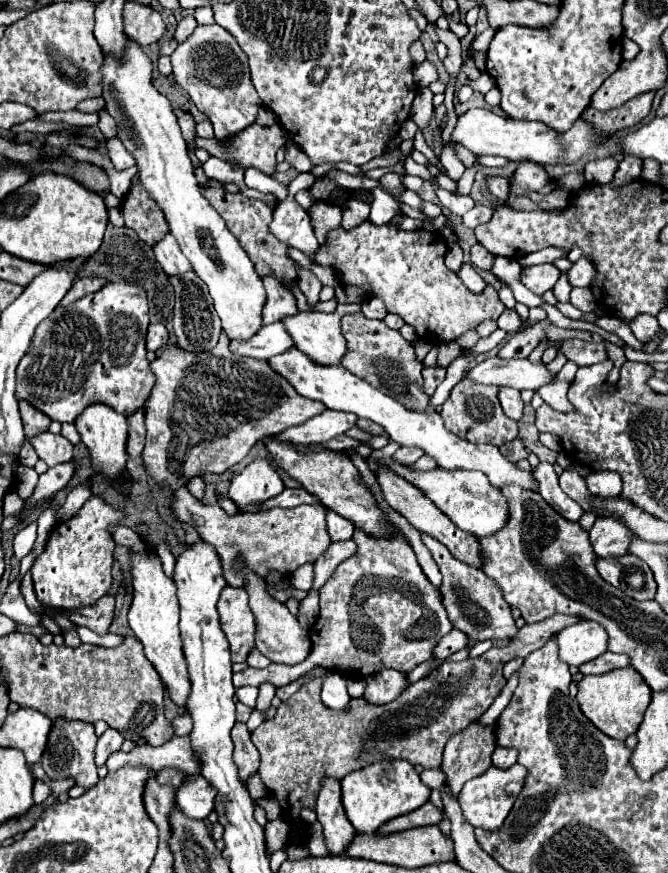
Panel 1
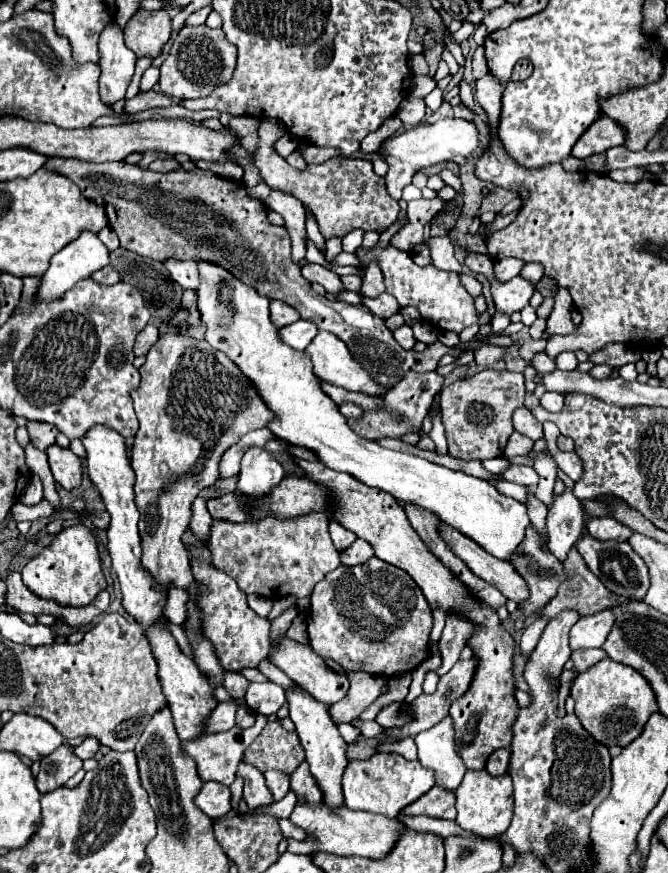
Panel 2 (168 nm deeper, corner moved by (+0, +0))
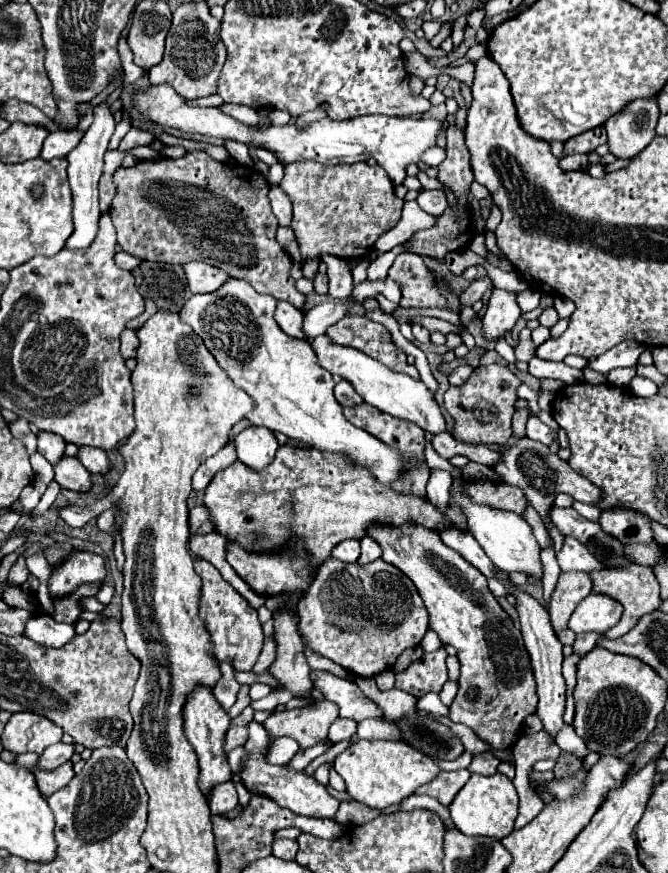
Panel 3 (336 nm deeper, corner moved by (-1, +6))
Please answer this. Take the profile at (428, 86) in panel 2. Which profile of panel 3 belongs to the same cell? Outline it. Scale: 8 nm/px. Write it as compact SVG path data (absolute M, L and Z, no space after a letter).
M416 50L404 54L404 66L406 66L406 72L408 72L408 74L416 74L416 76L420 76L422 80L440 74L440 70L434 68L434 66L430 66L428 60L426 60L420 52L416 52Z

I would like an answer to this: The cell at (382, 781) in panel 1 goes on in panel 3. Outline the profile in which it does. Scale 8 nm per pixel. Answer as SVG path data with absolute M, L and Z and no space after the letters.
M354 740L354 744L344 750L332 766L344 778L346 790L354 800L378 810L400 804L404 798L414 794L418 786L434 780L440 772L438 764L432 758L424 756L412 746L406 746L404 742L382 740Z

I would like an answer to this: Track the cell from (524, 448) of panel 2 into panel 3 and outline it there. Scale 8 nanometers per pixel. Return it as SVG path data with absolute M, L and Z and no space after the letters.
M518 408L518 410L514 412L514 418L512 418L512 430L514 430L514 436L516 436L516 438L526 436L526 434L524 434L524 428L526 428L526 420L528 420L530 414L532 414L530 408Z

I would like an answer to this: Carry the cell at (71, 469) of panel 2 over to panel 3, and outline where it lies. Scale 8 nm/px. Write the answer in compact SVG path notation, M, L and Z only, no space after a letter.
M64 456L56 466L54 466L54 480L60 484L64 490L74 490L74 492L88 492L92 488L90 472L80 464L78 458Z

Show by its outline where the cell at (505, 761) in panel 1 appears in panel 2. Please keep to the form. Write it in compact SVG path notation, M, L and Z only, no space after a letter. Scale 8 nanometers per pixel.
M497 750L497 752L493 752L491 756L489 756L489 760L487 760L487 766L485 766L485 770L489 772L489 774L493 774L493 776L501 776L501 774L505 774L507 772L507 768L509 768L509 756L511 756L511 752L509 750Z

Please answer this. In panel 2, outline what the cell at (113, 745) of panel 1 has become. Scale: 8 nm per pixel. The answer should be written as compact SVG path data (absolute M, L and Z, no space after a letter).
M91 736L91 738L85 738L85 742L81 746L75 748L75 754L81 760L89 760L89 758L95 758L95 754L99 752L99 748L101 748L101 742L93 740L93 736Z

